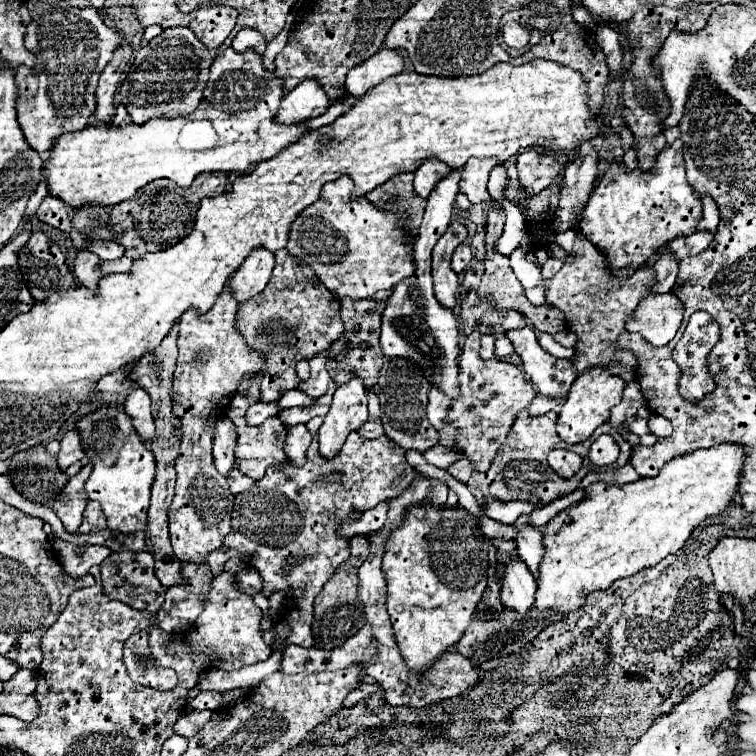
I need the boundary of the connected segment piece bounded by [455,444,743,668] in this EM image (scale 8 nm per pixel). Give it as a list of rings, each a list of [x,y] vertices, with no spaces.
[[[719,444],[719,448],[699,450],[671,460],[671,464],[665,464],[661,474],[655,478],[639,478],[637,482],[625,486],[607,486],[603,482],[589,484],[583,490],[583,500],[555,514],[543,530],[545,554],[539,564],[533,606],[525,614],[517,614],[509,608],[501,608],[501,614],[481,614],[481,630],[465,630],[461,640],[455,644],[455,650],[461,656],[469,658],[475,668],[491,658],[519,652],[523,646],[533,642],[535,636],[549,624],[565,620],[565,614],[569,612],[577,612],[591,592],[605,590],[611,586],[611,582],[633,576],[645,568],[659,564],[669,554],[675,554],[691,536],[695,526],[699,526],[705,518],[717,516],[727,510],[733,494],[737,492],[741,466],[743,448],[739,448],[739,444]]]

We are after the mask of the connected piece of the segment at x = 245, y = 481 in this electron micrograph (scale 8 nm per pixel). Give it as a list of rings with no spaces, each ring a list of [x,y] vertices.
[[[233,468],[233,470],[229,472],[227,482],[229,482],[229,490],[231,490],[231,494],[239,494],[239,492],[243,492],[243,490],[249,490],[249,488],[255,484],[249,476],[243,476],[237,468]]]

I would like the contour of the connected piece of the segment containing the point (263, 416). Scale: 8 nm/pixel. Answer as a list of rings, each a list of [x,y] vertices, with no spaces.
[[[257,402],[247,410],[247,424],[263,424],[263,420],[267,420],[269,416],[277,416],[281,412],[279,402]]]

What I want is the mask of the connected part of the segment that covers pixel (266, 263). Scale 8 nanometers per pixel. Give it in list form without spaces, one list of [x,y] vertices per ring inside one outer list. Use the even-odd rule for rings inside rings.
[[[257,248],[255,252],[251,252],[251,256],[241,264],[239,272],[235,272],[235,276],[231,276],[229,282],[229,290],[237,304],[245,304],[255,294],[263,292],[263,288],[269,282],[273,266],[275,256],[265,248]]]

